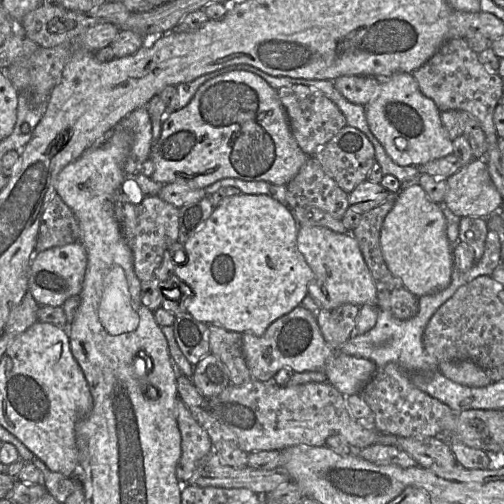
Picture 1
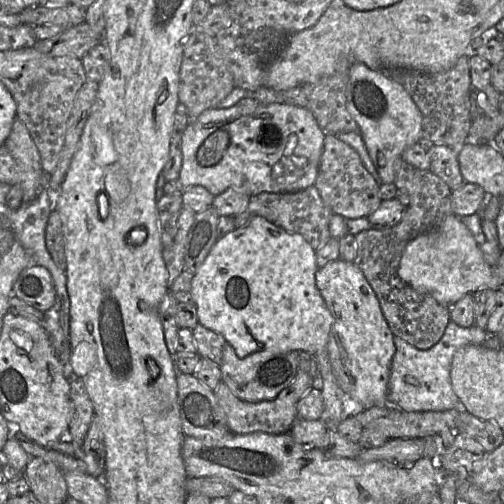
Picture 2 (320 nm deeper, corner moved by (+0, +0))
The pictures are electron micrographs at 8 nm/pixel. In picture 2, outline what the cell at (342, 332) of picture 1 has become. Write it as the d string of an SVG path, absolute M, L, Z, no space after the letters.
M298 370L292 383L283 389L276 398L261 402L247 402L235 396L229 387L220 382L213 390L216 399L222 408L227 421L227 426L232 433L248 434L263 432L268 434L290 433L291 428L298 417L298 401L313 388L314 378L305 371Z

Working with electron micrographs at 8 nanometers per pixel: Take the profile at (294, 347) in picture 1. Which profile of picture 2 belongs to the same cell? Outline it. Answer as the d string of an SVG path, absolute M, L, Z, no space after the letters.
M225 343L222 352L221 381L231 392L243 401L261 402L272 400L289 386L294 380L299 364L299 352L273 353L271 351L257 351L245 358L239 358L232 345Z

